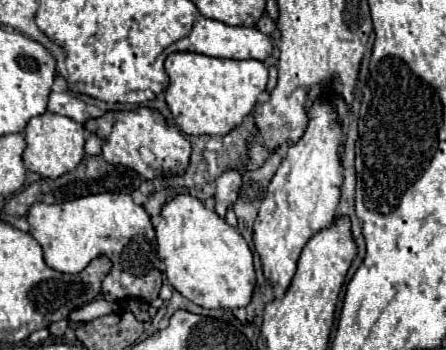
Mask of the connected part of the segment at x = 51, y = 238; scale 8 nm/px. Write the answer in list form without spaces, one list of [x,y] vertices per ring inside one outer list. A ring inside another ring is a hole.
[[[91,194],[85,198],[75,198],[69,202],[59,204],[45,204],[37,202],[29,208],[27,214],[29,232],[43,248],[43,256],[49,268],[65,274],[77,274],[81,272],[93,258],[105,254],[111,260],[111,272],[105,276],[101,288],[105,294],[105,300],[117,302],[121,298],[141,298],[145,302],[153,302],[159,296],[161,288],[161,272],[155,266],[157,256],[157,244],[155,244],[155,230],[151,226],[149,214],[143,206],[135,204],[129,194]]]

